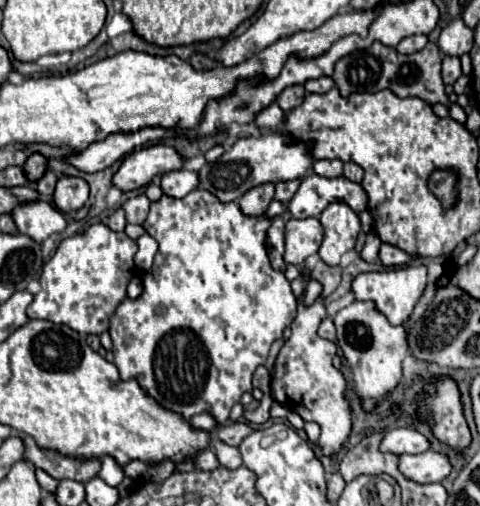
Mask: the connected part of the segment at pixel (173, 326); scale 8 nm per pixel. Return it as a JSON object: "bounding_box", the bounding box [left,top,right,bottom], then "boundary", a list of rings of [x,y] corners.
{"bounding_box":[110,189,296,425],"boundary":[[[194,189],[192,193],[188,193],[182,199],[162,195],[160,201],[152,203],[150,215],[142,227],[148,235],[152,235],[158,241],[158,253],[154,257],[152,269],[144,275],[144,291],[142,291],[140,299],[122,301],[122,305],[118,305],[116,315],[110,321],[110,337],[114,343],[114,347],[112,347],[114,365],[118,367],[122,379],[134,377],[138,381],[138,385],[146,391],[146,395],[150,395],[164,409],[178,413],[182,419],[190,420],[190,417],[194,417],[198,413],[210,413],[218,425],[224,425],[230,418],[232,407],[236,403],[240,403],[240,397],[246,391],[252,391],[252,375],[258,365],[266,363],[270,345],[282,337],[284,329],[290,327],[290,323],[296,317],[296,297],[290,289],[290,281],[284,277],[282,271],[272,269],[268,255],[266,255],[264,239],[266,239],[266,229],[270,227],[270,219],[268,217],[246,217],[238,209],[236,203],[222,203],[212,193],[206,193],[204,189]]]}

